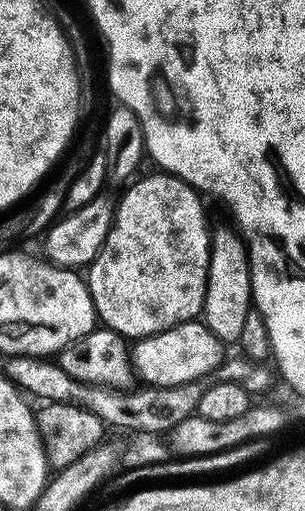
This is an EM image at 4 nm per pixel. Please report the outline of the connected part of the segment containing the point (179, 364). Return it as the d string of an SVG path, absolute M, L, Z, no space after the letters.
M197 319L155 333L153 337L139 338L130 356L135 372L139 376L141 373L148 385L181 385L207 378L207 373L215 374L225 360L224 349L203 320Z

